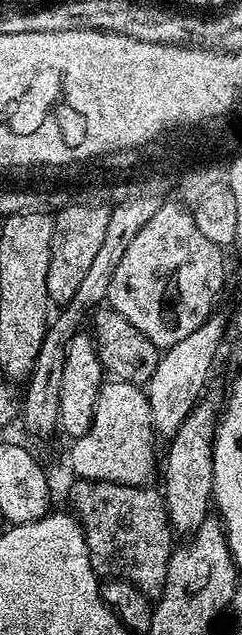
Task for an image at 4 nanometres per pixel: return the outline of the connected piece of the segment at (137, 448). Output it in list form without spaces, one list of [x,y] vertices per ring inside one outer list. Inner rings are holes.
[[[111,379],[99,391],[95,404],[95,415],[89,431],[74,438],[71,449],[71,469],[76,478],[84,481],[117,481],[122,485],[146,486],[155,477],[155,422],[151,420],[151,404],[147,394],[131,381]]]

